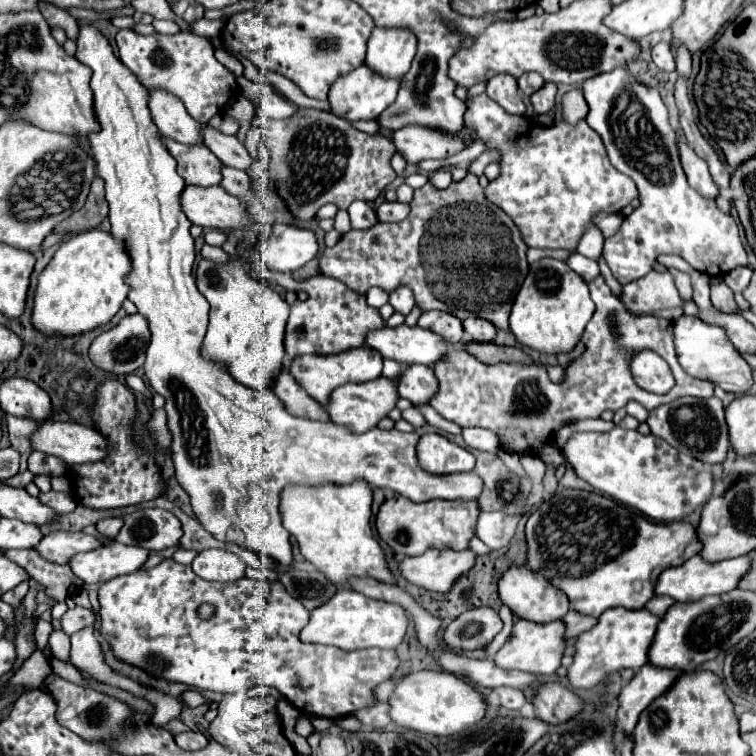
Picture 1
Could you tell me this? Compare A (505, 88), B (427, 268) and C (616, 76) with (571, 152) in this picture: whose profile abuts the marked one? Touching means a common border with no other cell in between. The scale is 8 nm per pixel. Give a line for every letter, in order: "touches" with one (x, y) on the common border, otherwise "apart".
A: touches (502, 107)
B: touches (506, 215)
C: touches (609, 159)

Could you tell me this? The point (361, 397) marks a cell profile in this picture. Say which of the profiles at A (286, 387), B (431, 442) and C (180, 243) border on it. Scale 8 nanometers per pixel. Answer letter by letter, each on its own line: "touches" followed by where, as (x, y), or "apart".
A: touches (326, 413)
B: apart
C: touches (349, 429)

